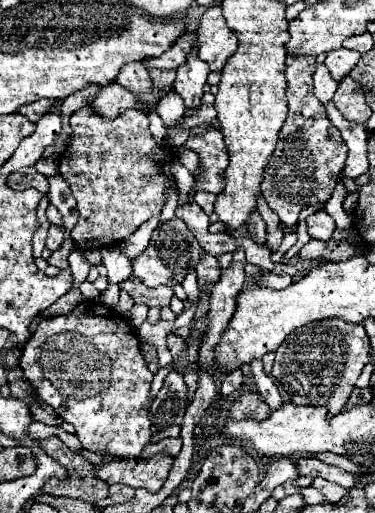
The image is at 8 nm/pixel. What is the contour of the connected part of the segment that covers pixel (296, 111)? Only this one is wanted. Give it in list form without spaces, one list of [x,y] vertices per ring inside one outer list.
[[[288,56],[286,60],[288,118],[278,134],[276,150],[264,170],[262,180],[262,196],[284,222],[284,226],[296,226],[300,210],[316,202],[326,202],[330,198],[348,154],[340,130],[332,126],[324,106],[312,92],[314,70],[316,70],[314,56],[306,58]]]

